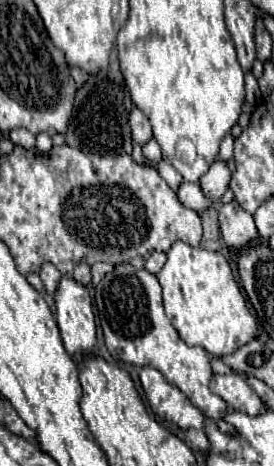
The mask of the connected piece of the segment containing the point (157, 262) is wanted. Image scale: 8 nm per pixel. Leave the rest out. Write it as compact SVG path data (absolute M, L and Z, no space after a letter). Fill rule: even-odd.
M152 252L150 254L150 258L146 260L146 270L148 272L152 272L152 274L158 274L160 272L160 268L164 266L164 262L166 262L166 254L164 252Z

